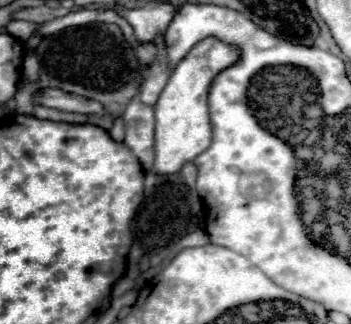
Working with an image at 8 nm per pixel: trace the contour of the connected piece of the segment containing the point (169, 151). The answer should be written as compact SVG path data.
M206 38L198 42L186 58L174 68L170 80L156 102L156 138L154 138L154 174L176 174L186 162L192 162L210 146L212 128L208 118L208 88L214 76L238 60L238 50L220 40Z

